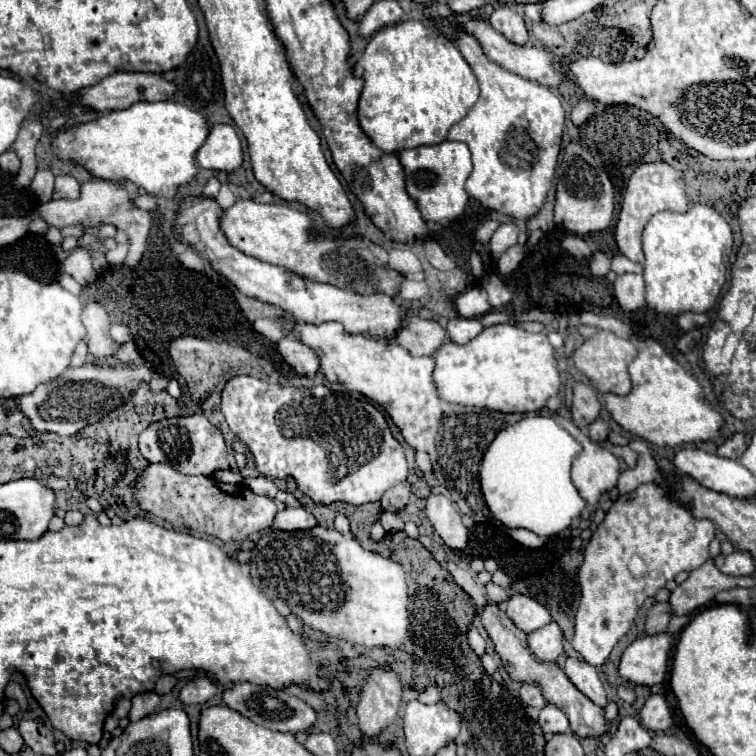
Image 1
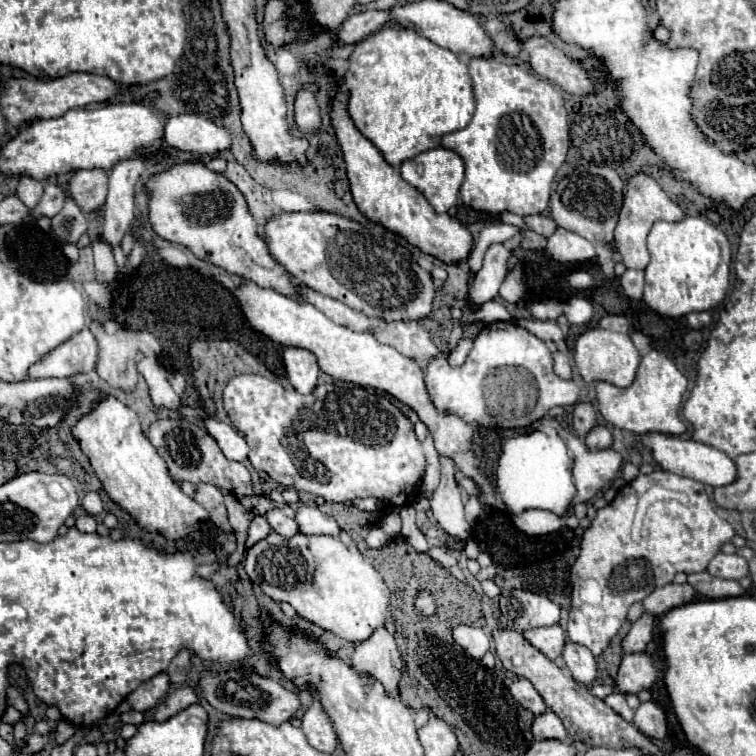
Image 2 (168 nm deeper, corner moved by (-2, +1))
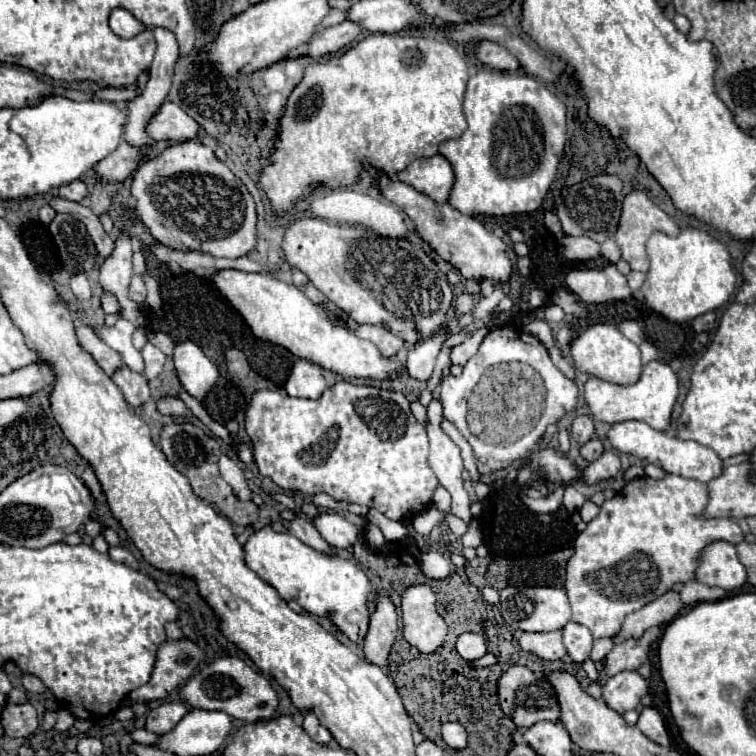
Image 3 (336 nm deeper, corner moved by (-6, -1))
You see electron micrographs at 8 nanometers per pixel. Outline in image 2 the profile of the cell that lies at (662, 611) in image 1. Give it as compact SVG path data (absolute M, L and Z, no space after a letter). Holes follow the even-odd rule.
M644 612L644 614L632 624L628 636L624 638L624 642L622 642L624 652L626 652L626 654L630 654L630 652L642 652L642 650L648 646L650 638L652 638L654 626L656 626L656 616Z

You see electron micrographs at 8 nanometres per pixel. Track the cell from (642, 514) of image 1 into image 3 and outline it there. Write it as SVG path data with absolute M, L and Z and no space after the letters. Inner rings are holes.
M674 474L664 480L636 478L612 500L606 500L600 514L578 534L574 554L566 564L572 620L584 624L594 638L610 638L630 612L660 598L676 582L692 580L698 554L706 544L714 540L742 542L744 534L734 520L700 518L706 502L706 484ZM616 566L618 570L604 572Z

